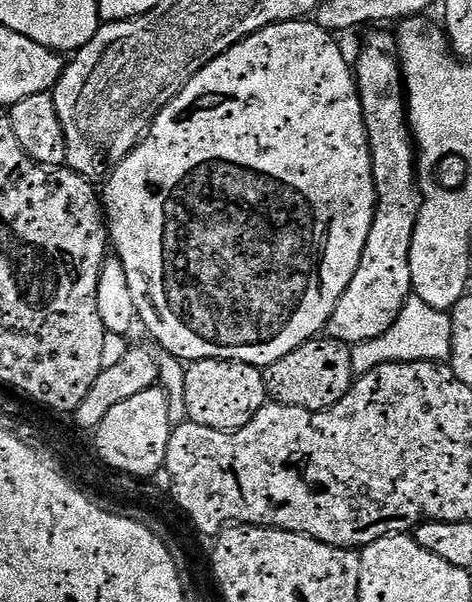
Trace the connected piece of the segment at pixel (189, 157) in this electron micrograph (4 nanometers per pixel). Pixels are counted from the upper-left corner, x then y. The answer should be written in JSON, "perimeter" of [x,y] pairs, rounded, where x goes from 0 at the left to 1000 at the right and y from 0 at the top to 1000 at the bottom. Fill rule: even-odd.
{"perimeter":[[[621,32],[608,38],[578,38],[542,55],[534,55],[523,65],[511,65],[500,75],[485,78],[466,95],[458,95],[424,121],[381,148],[381,154],[343,179],[331,196],[318,204],[318,216],[303,224],[297,236],[254,267],[254,274],[233,286],[222,299],[220,309],[220,355],[233,387],[233,402],[248,429],[263,440],[263,453],[271,453],[271,480],[280,480],[280,500],[288,500],[292,528],[299,542],[309,542],[318,548],[318,556],[328,563],[345,585],[358,586],[371,596],[388,600],[409,600],[415,596],[498,596],[504,603],[523,603],[536,610],[568,611],[593,593],[610,593],[619,580],[644,573],[655,563],[667,561],[689,545],[691,535],[703,527],[720,493],[729,493],[729,480],[754,460],[754,447],[763,440],[763,427],[771,427],[771,407],[780,407],[780,387],[788,387],[788,367],[797,354],[797,314],[792,312],[792,296],[788,294],[788,261],[784,259],[784,229],[771,208],[771,188],[767,186],[767,169],[758,159],[758,133],[746,116],[746,105],[733,100],[733,91],[725,86],[725,78],[714,71],[710,60],[697,51],[689,51],[672,35],[650,35],[648,32]]]}

